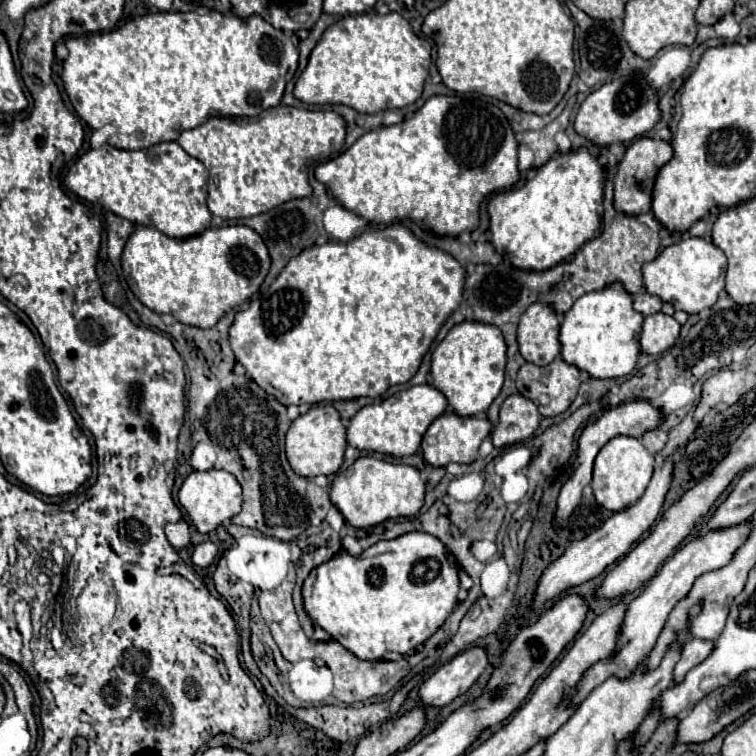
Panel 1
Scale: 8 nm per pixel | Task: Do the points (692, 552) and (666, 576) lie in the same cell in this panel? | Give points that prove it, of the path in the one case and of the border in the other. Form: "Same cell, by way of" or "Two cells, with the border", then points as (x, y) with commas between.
Same cell, by way of (675, 565)

